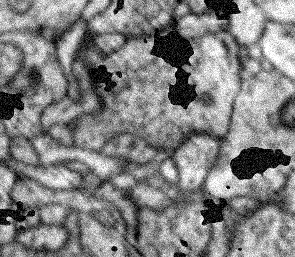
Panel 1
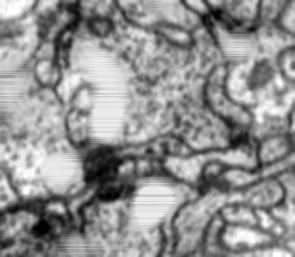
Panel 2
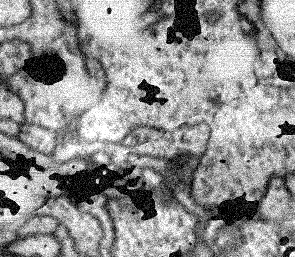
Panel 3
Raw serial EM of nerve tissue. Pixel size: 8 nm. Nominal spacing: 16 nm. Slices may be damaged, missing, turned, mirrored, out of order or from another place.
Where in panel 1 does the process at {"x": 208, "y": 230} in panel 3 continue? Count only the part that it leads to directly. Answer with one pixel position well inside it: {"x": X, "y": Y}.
{"x": 241, "y": 205}

